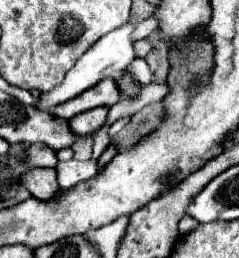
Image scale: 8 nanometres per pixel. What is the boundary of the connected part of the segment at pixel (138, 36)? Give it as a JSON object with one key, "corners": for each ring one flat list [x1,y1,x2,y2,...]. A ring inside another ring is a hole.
{"corners":[[146,18,146,20,142,20,136,28,134,28,134,32,132,32,132,40,142,40,142,38,148,38,152,32,156,32,158,30,158,26,156,26,156,20,154,18]]}

